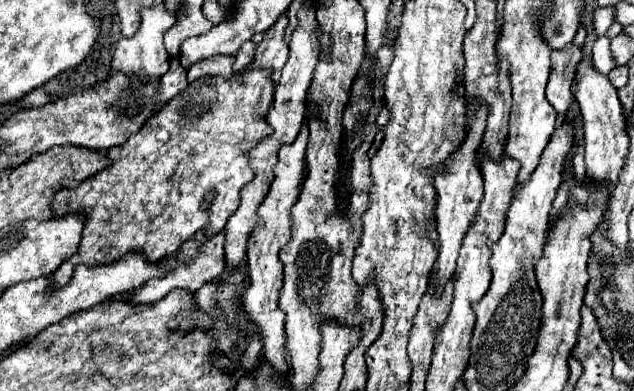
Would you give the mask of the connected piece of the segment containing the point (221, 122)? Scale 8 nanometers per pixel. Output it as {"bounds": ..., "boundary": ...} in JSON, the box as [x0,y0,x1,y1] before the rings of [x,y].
{"bounds":[50,70,274,288],"boundary":[[[246,70],[246,72],[238,74],[238,76],[232,76],[230,80],[224,80],[224,78],[220,78],[220,76],[200,78],[200,80],[192,82],[184,92],[180,92],[178,96],[174,96],[170,102],[166,102],[150,120],[146,120],[146,124],[140,128],[140,132],[136,132],[136,134],[130,136],[128,142],[124,142],[124,144],[120,144],[120,146],[112,146],[112,148],[106,152],[106,156],[112,160],[110,166],[106,166],[104,170],[100,170],[100,172],[96,172],[94,176],[86,178],[86,180],[80,182],[80,186],[74,188],[74,190],[60,190],[60,192],[54,196],[52,204],[50,204],[54,216],[64,216],[64,214],[70,214],[70,212],[82,212],[82,214],[86,216],[86,218],[84,218],[86,224],[84,224],[84,232],[82,232],[80,250],[78,250],[76,254],[72,254],[68,260],[64,260],[64,262],[56,268],[56,272],[50,276],[52,282],[54,282],[52,288],[60,288],[60,286],[68,284],[68,280],[72,278],[74,268],[76,268],[78,264],[84,264],[84,266],[90,266],[90,268],[92,268],[92,266],[104,266],[104,264],[112,264],[112,262],[120,260],[120,258],[126,256],[128,252],[144,252],[144,256],[146,256],[148,262],[160,262],[160,260],[166,258],[166,256],[172,256],[172,258],[174,258],[174,256],[180,252],[180,246],[182,246],[186,240],[192,240],[192,238],[194,238],[198,232],[202,232],[202,230],[204,230],[206,240],[210,240],[212,236],[216,236],[216,234],[224,228],[224,224],[228,222],[228,218],[236,212],[236,208],[238,208],[238,204],[240,204],[240,190],[254,178],[254,172],[252,172],[252,168],[250,168],[250,164],[248,164],[248,154],[250,154],[250,150],[256,148],[258,142],[260,142],[262,138],[266,138],[266,136],[272,134],[272,128],[270,128],[270,124],[266,122],[268,104],[272,102],[272,96],[274,96],[274,82],[272,82],[272,72],[268,72],[268,70],[250,70],[250,72]]]}

